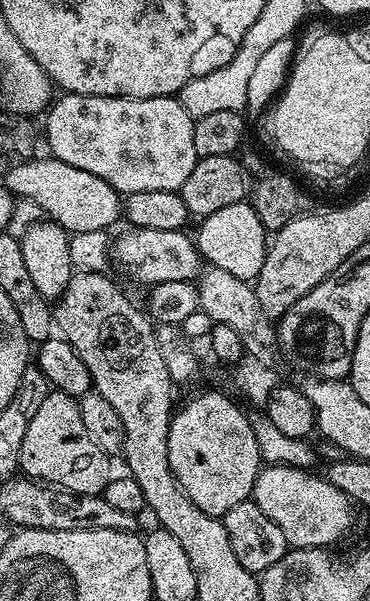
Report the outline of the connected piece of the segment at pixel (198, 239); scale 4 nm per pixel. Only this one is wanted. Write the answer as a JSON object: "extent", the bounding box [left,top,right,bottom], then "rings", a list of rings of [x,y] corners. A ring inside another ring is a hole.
{"extent":[194,200,270,282],"rings":[[[247,200],[230,203],[230,207],[222,207],[222,211],[214,211],[214,215],[203,218],[199,225],[194,240],[201,258],[211,268],[230,271],[230,275],[238,279],[254,282],[266,259],[270,237],[252,204]]]}

